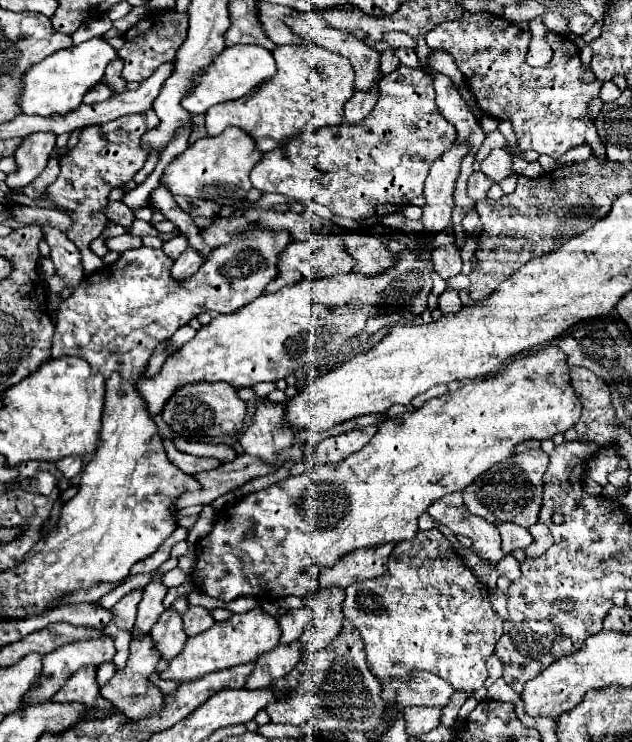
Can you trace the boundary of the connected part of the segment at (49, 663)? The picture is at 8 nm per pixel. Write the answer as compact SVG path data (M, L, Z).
M104 636L104 638L98 638L98 640L80 640L80 642L72 642L72 644L66 644L66 646L60 646L60 650L56 648L52 654L46 654L42 656L42 672L36 680L36 684L28 690L28 694L24 694L24 700L22 700L22 710L32 706L32 704L42 704L46 700L52 700L52 696L64 686L64 682L76 672L76 670L82 670L82 668L88 668L88 666L94 666L98 668L100 664L104 662L110 662L114 658L114 642L112 638Z

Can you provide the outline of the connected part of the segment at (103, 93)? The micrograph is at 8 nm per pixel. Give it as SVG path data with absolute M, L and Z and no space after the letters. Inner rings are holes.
M102 84L102 86L96 86L92 92L88 92L88 96L84 96L84 104L106 102L110 96L112 96L112 90L106 84Z

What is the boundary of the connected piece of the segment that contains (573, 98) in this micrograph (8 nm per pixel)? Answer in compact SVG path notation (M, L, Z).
M464 12L462 20L438 24L436 28L432 28L426 34L426 44L430 48L442 48L442 50L446 50L454 56L458 70L464 74L466 88L472 92L480 112L494 118L494 120L512 122L514 134L518 138L518 150L520 152L536 150L538 154L548 154L554 160L558 160L566 150L586 142L586 144L592 146L592 152L598 158L606 158L606 152L604 152L604 146L602 146L598 132L594 128L594 122L588 118L588 102L600 94L602 82L592 74L590 66L582 66L576 44L570 38L566 38L558 32L548 32L544 36L544 40L554 50L552 60L542 68L528 66L526 64L526 52L528 52L530 40L532 40L530 30L522 30L518 24L514 24L506 18L488 14L488 12L478 12L478 14Z

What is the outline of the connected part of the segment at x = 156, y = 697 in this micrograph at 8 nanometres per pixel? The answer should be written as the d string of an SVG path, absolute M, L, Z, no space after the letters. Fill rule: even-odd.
M150 636L132 640L130 644L130 658L126 662L126 668L116 672L112 676L112 680L100 690L100 694L110 700L122 714L126 714L130 720L144 720L150 716L156 716L162 712L164 708L164 698L162 692L148 680L150 674L156 670L156 664L160 660L160 654L152 648L152 640Z

